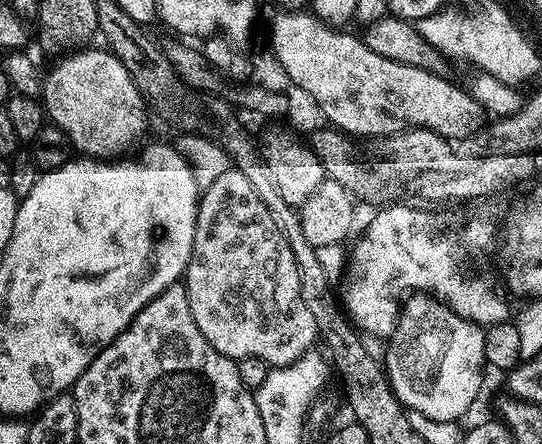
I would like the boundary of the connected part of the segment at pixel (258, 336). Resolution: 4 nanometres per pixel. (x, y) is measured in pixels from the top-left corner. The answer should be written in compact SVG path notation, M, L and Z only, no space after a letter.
M234 167L226 169L218 179L213 179L213 183L209 183L207 189L202 190L195 220L193 251L187 264L185 284L189 295L189 311L193 311L193 323L197 323L197 331L201 331L201 335L205 335L205 339L209 339L209 343L221 355L232 359L256 357L264 361L268 367L276 367L292 363L316 344L314 343L317 341L315 316L313 311L309 311L309 307L305 307L305 303L301 299L301 279L293 251L289 247L285 235L281 235L277 223L273 223L273 215L269 215L269 207L265 207L265 203L261 203L261 195L257 195L253 183L249 183L249 179L245 179L245 175L240 169Z

